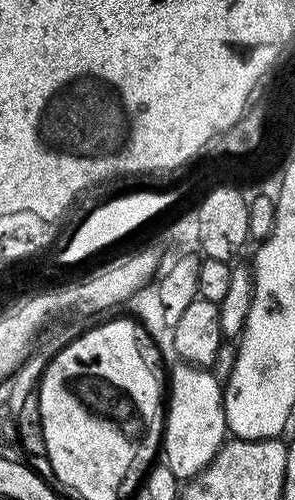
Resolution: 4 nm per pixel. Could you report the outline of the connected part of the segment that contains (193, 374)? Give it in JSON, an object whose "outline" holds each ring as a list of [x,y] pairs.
{"outline":[[[182,362],[176,363],[176,368],[172,370],[171,372],[171,392],[169,388],[169,395],[166,397],[165,400],[165,423],[163,425],[163,438],[161,441],[161,447],[163,447],[163,456],[162,459],[167,464],[169,470],[173,472],[173,474],[176,476],[177,480],[179,482],[186,482],[191,479],[192,476],[196,476],[197,473],[199,473],[201,470],[205,470],[205,466],[209,466],[209,462],[213,462],[213,458],[216,456],[216,454],[219,452],[220,446],[225,443],[225,441],[228,439],[229,433],[227,430],[227,419],[225,418],[225,410],[223,409],[223,384],[221,383],[220,377],[216,375],[214,371],[208,370],[206,368],[196,368],[194,364],[184,364]]]}

